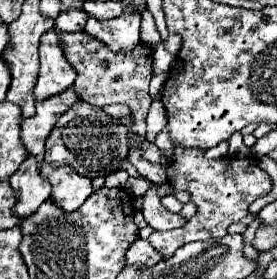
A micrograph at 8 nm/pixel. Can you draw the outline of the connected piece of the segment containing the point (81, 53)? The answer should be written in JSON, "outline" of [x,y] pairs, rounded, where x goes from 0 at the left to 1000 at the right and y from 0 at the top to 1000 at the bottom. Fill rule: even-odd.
{"outline":[[[227,118],[220,161],[227,161],[242,219],[278,254],[278,283],[271,283],[278,341],[300,362],[350,376],[350,384],[372,384],[394,369],[458,376],[487,427],[487,477],[523,498],[523,412],[545,376],[538,290],[545,290],[552,183],[509,161],[480,190],[401,190],[386,161],[372,161],[365,147],[336,140],[314,118]]]}

